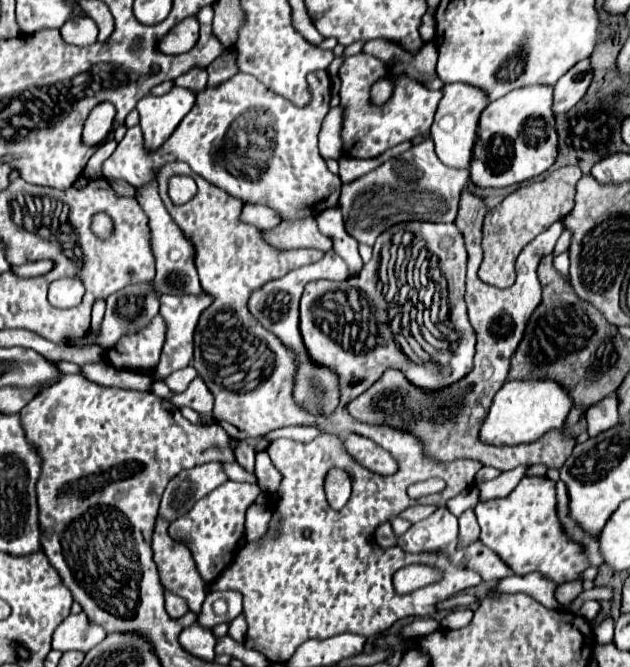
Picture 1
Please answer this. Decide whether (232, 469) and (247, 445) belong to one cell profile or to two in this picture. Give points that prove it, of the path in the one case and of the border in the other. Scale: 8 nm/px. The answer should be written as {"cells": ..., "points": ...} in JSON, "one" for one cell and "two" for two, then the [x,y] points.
{"cells":"two","points":[[236,460],[237,463],[239,463],[239,465],[242,465],[245,468],[246,471],[250,471],[251,473],[254,472]]}

